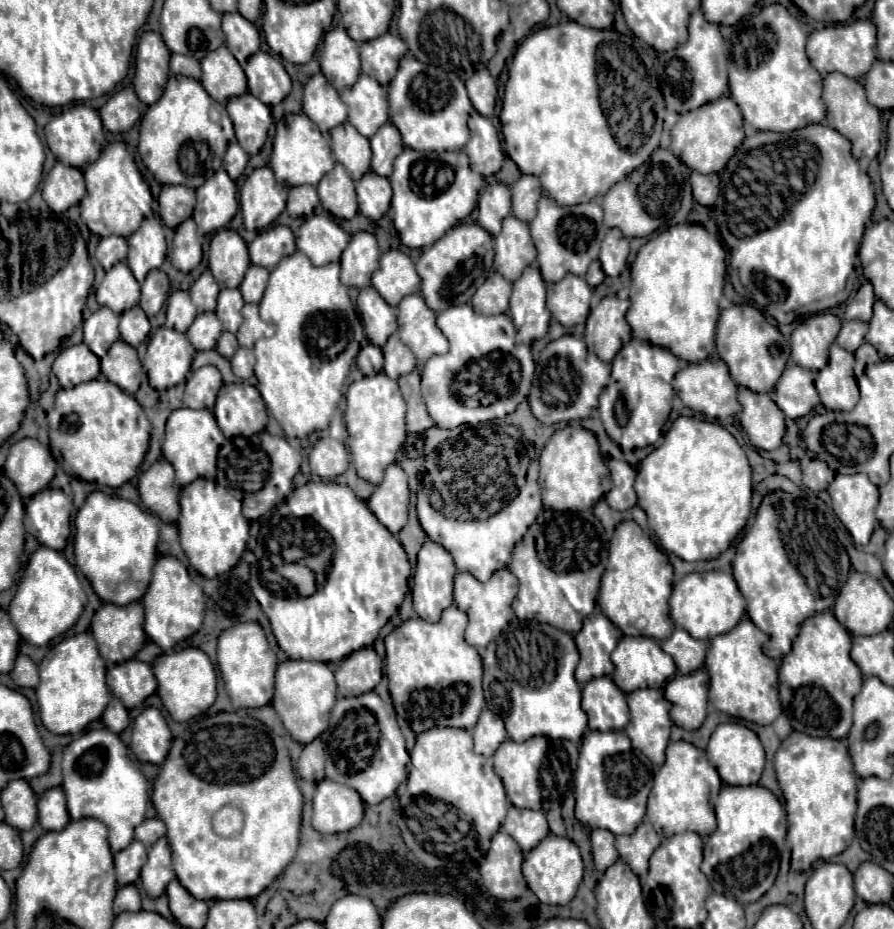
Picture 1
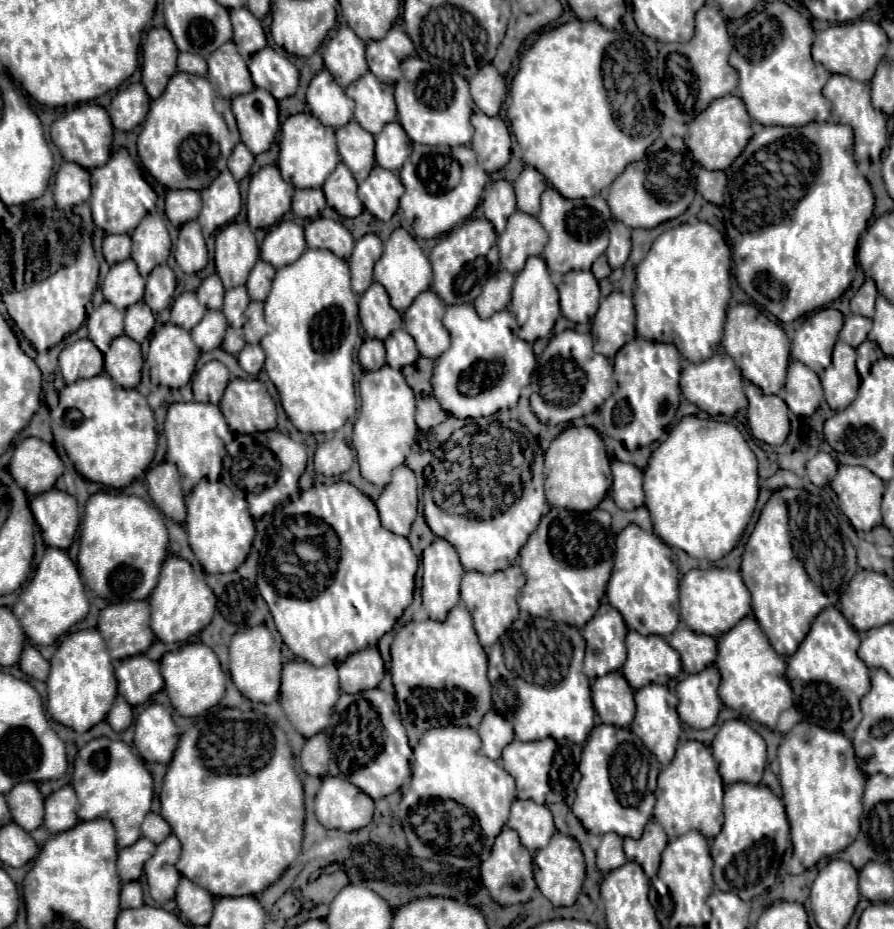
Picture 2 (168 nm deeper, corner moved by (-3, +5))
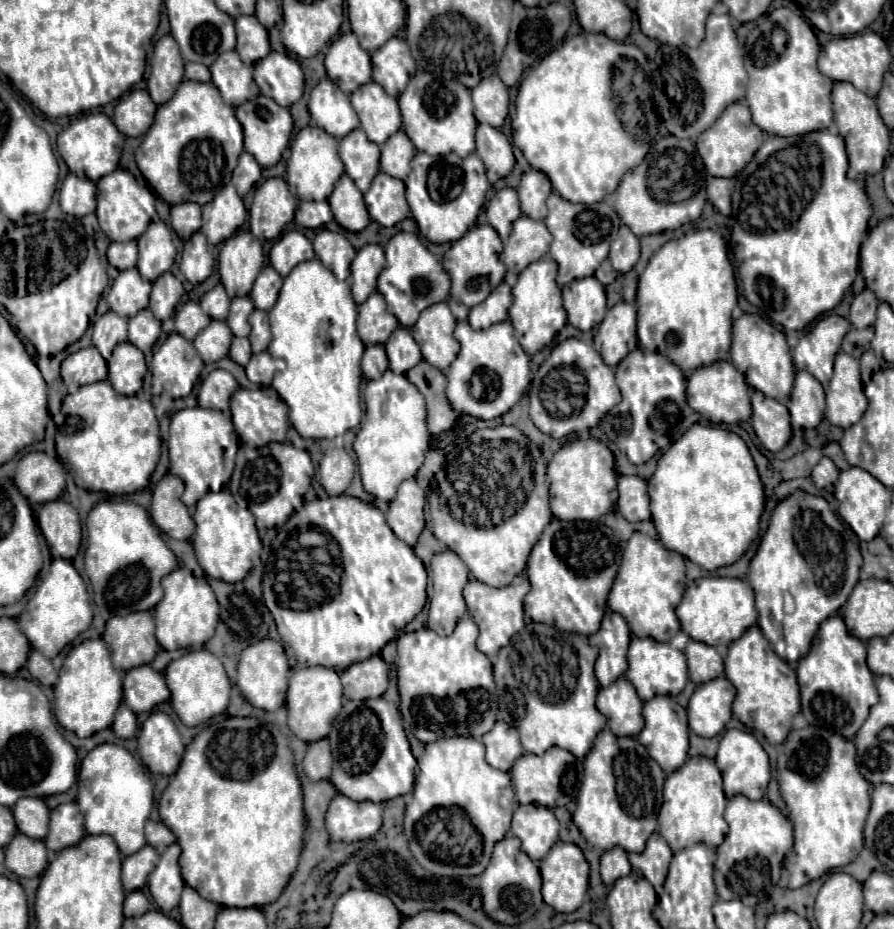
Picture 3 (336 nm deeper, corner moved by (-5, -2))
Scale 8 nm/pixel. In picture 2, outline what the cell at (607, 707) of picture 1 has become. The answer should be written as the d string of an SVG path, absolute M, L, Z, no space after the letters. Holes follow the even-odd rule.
M608 672L592 682L592 702L600 722L612 726L630 726L634 708L634 690L622 672Z

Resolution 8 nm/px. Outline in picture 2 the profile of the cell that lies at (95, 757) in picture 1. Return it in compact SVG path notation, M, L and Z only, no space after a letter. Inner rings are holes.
M94 738L76 752L72 788L76 788L80 802L78 818L112 820L118 836L118 848L126 848L140 838L140 824L152 806L152 784L152 774L148 772L144 762L134 756L130 746L120 740Z

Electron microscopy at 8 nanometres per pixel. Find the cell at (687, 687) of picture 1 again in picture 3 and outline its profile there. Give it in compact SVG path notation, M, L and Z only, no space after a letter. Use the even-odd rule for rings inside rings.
M726 677L698 685L688 703L690 729L700 737L716 737L732 717L734 685Z

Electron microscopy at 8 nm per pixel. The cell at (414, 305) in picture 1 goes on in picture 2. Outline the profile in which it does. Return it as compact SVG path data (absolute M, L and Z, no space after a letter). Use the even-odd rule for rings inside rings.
M422 292L404 312L404 328L414 338L422 356L436 360L448 346L450 338L442 326L444 304L434 292Z

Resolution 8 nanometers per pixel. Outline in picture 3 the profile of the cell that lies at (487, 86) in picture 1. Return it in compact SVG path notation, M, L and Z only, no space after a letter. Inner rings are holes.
M490 75L472 89L474 101L474 117L478 123L488 123L492 127L502 127L508 117L510 97L506 85L498 79L498 75Z

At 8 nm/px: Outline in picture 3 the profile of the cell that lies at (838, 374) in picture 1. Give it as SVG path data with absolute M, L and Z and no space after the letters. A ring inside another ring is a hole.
M840 351L834 361L834 377L826 391L826 419L846 429L862 419L862 411L866 411L866 395L862 391L860 363Z

